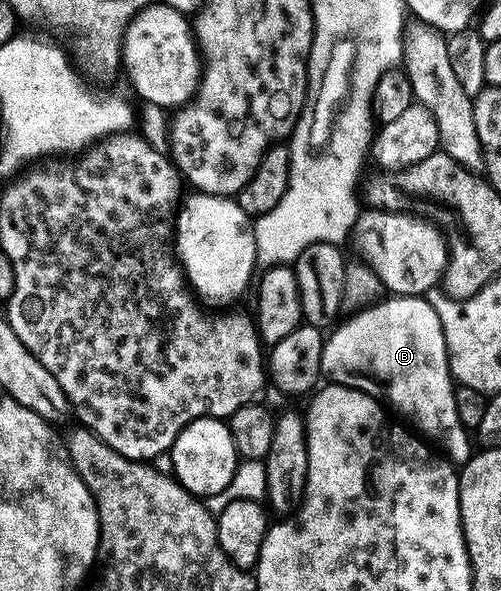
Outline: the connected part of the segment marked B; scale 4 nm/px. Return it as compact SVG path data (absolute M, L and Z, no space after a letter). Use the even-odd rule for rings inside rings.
M389 295L362 311L356 312L352 317L354 318L349 323L343 324L339 329L334 328L325 337L325 346L321 356L322 374L326 378L329 377L330 382L349 385L353 389L362 389L364 393L369 393L390 406L393 404L399 412L405 413L404 420L418 434L428 438L454 466L465 466L475 449L474 446L469 446L470 430L465 429L463 423L459 423L459 411L455 411L455 395L453 394L455 382L453 374L449 371L445 332L439 315L431 307L429 300L424 296Z

